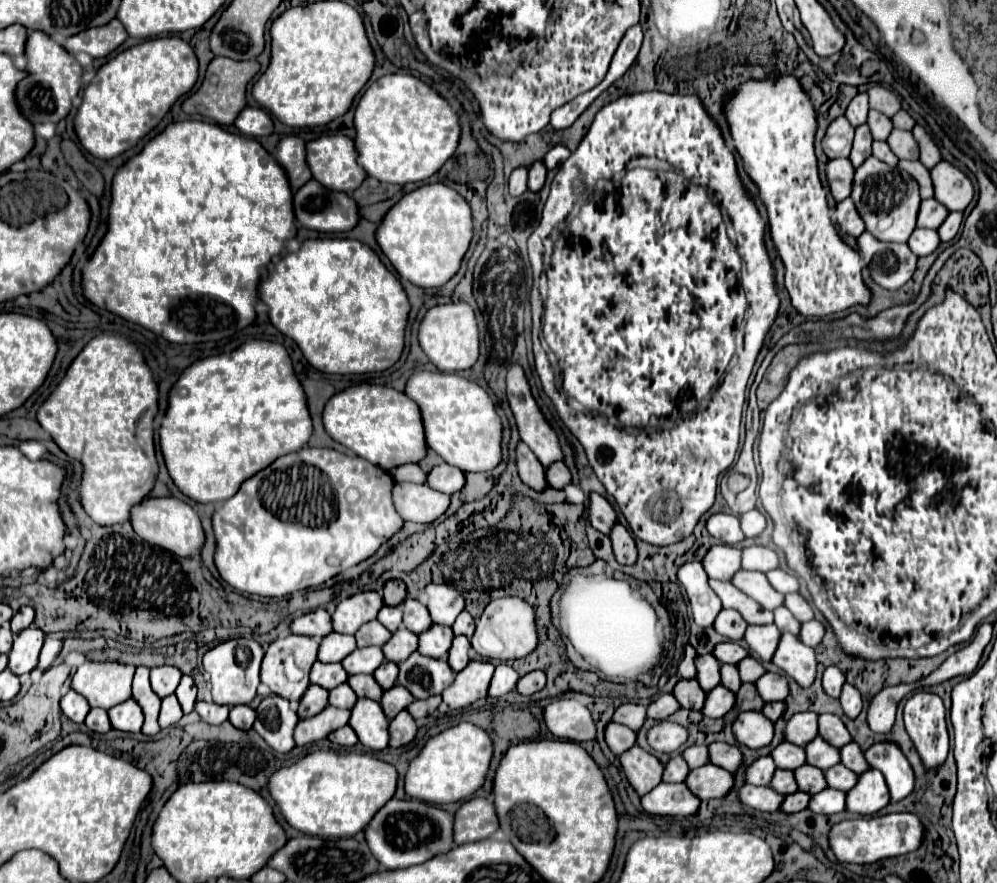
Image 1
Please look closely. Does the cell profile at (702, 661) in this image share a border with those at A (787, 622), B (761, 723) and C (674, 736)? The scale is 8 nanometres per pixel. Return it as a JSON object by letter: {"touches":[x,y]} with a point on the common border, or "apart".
{"A":"apart","B":"apart","C":"apart"}

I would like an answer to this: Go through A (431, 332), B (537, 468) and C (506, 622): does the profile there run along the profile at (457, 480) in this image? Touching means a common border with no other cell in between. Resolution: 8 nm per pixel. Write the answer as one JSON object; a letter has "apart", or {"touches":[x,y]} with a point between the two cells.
{"A":"apart","B":"apart","C":"apart"}

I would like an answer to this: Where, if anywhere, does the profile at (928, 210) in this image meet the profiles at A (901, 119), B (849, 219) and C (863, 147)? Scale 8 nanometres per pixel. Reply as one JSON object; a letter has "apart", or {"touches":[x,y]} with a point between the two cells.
{"A":"apart","B":"apart","C":"apart"}

